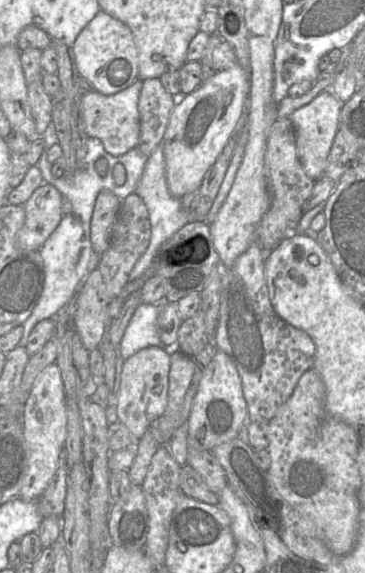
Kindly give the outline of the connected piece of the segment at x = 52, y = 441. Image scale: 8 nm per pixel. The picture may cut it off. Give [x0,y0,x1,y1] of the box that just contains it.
[19,363,67,500]

